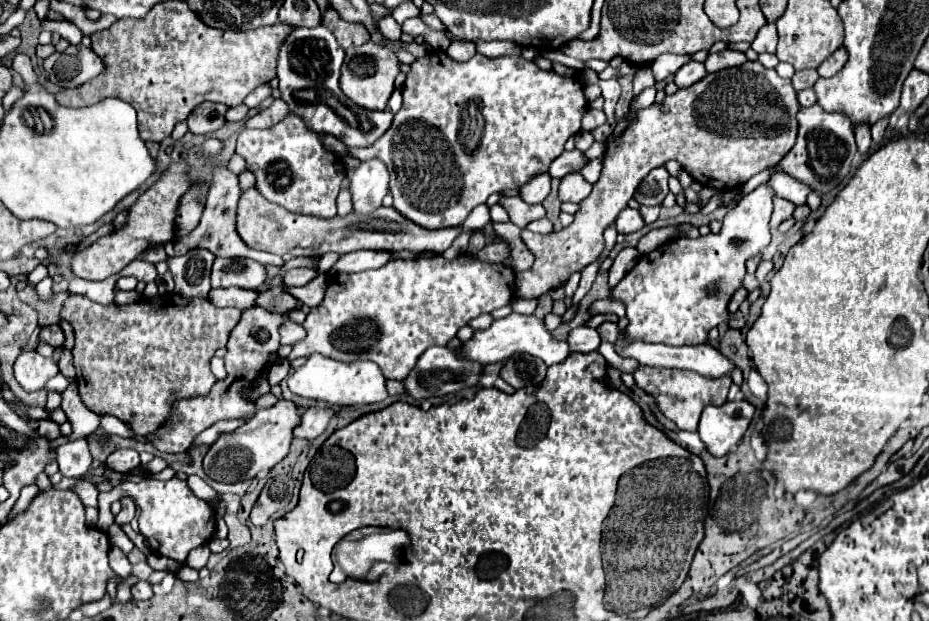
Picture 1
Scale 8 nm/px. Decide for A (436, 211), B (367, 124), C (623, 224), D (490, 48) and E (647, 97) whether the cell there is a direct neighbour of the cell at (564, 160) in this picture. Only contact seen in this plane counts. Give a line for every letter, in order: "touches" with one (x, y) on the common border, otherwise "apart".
A: touches (552, 162)
B: apart
C: apart
D: apart
E: apart

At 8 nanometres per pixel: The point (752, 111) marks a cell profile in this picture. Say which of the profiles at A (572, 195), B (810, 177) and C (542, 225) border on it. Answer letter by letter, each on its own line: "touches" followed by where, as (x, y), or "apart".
A: touches (588, 195)
B: touches (795, 139)
C: touches (538, 233)

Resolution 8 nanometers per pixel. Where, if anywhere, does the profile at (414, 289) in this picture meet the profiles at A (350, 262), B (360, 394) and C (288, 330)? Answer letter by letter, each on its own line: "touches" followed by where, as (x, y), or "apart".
A: touches (360, 270)
B: touches (351, 361)
C: touches (305, 335)

